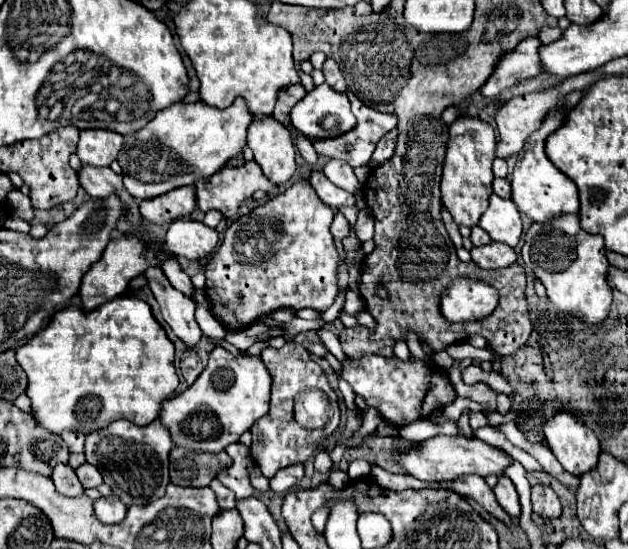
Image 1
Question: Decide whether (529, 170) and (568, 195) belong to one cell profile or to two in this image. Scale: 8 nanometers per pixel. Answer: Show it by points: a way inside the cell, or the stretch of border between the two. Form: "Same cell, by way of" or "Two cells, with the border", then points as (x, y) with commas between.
Same cell, by way of (568, 193)

